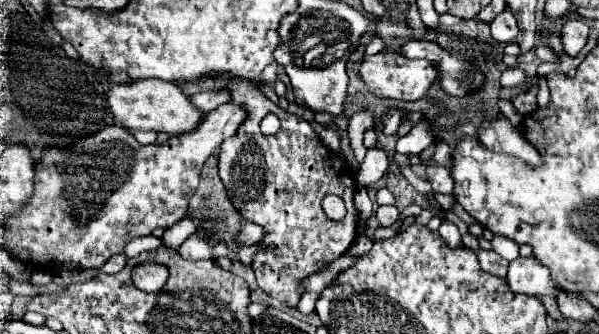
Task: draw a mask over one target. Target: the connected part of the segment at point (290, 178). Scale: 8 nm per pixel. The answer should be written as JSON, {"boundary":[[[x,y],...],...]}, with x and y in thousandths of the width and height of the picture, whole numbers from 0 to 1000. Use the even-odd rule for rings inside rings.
{"boundary":[[[386,234],[382,275],[389,281],[389,305],[402,305],[416,329],[416,353],[389,413],[369,431],[366,527],[402,653],[439,677],[439,713],[429,731],[432,754],[422,766],[422,814],[432,862],[482,916],[496,916],[503,838],[576,760],[596,713],[599,641],[589,605],[589,509],[563,455],[539,443],[516,365],[452,311],[416,240]],[[452,335],[466,341],[469,383],[462,401],[446,407],[432,389],[432,371]],[[546,581],[563,581],[576,605],[576,653],[549,659],[539,641],[536,599]],[[452,731],[459,743],[442,749]]]}

